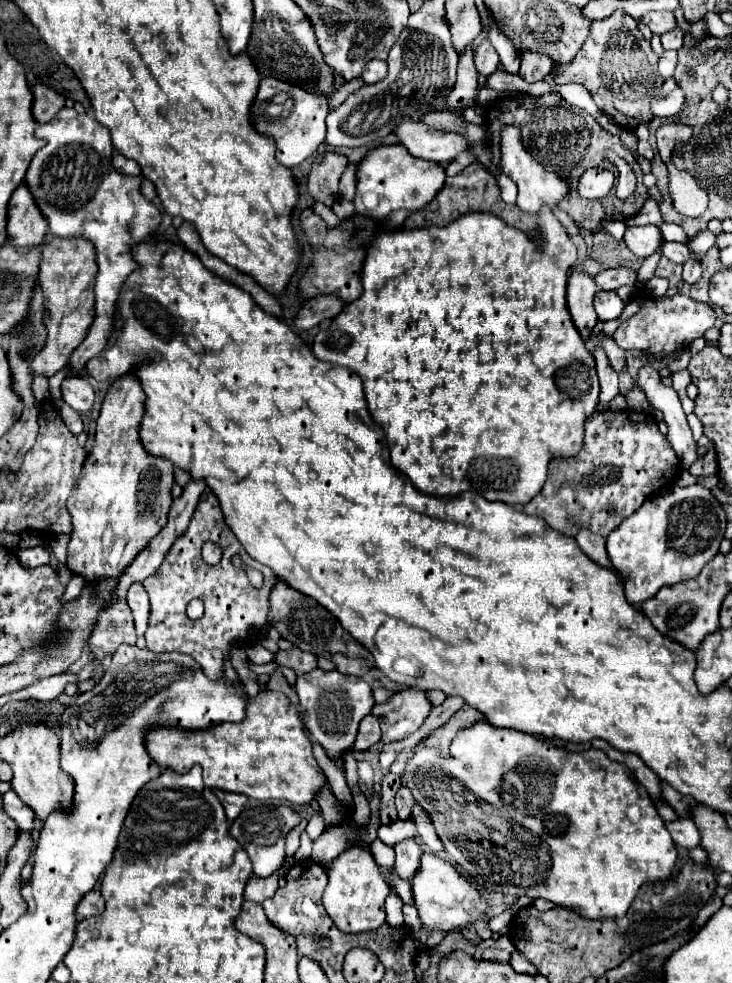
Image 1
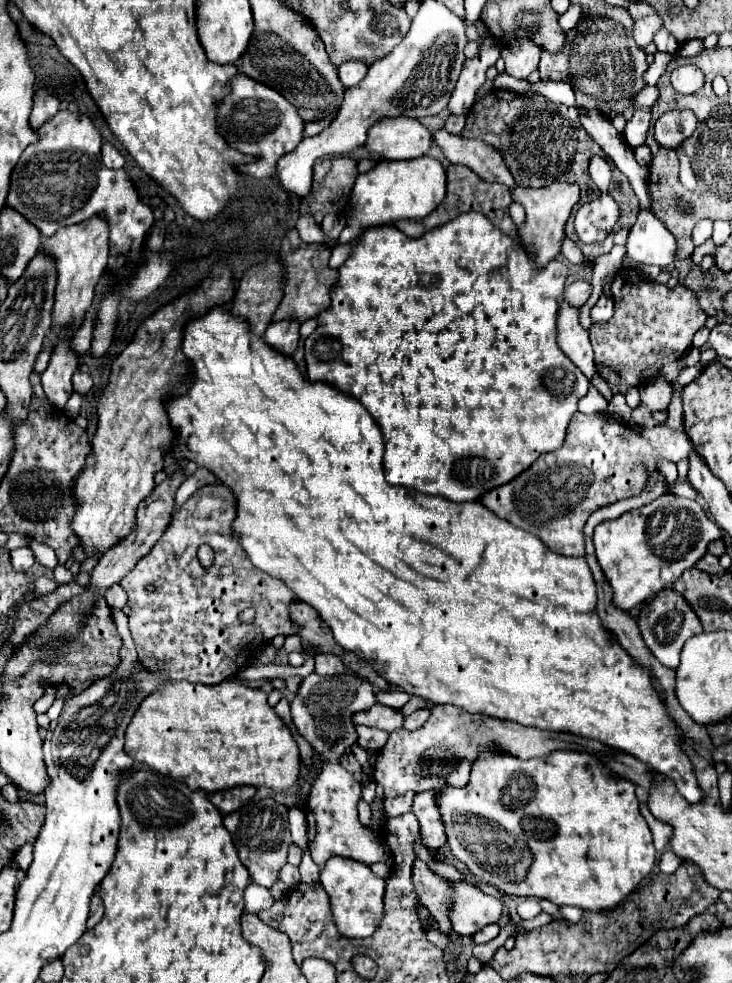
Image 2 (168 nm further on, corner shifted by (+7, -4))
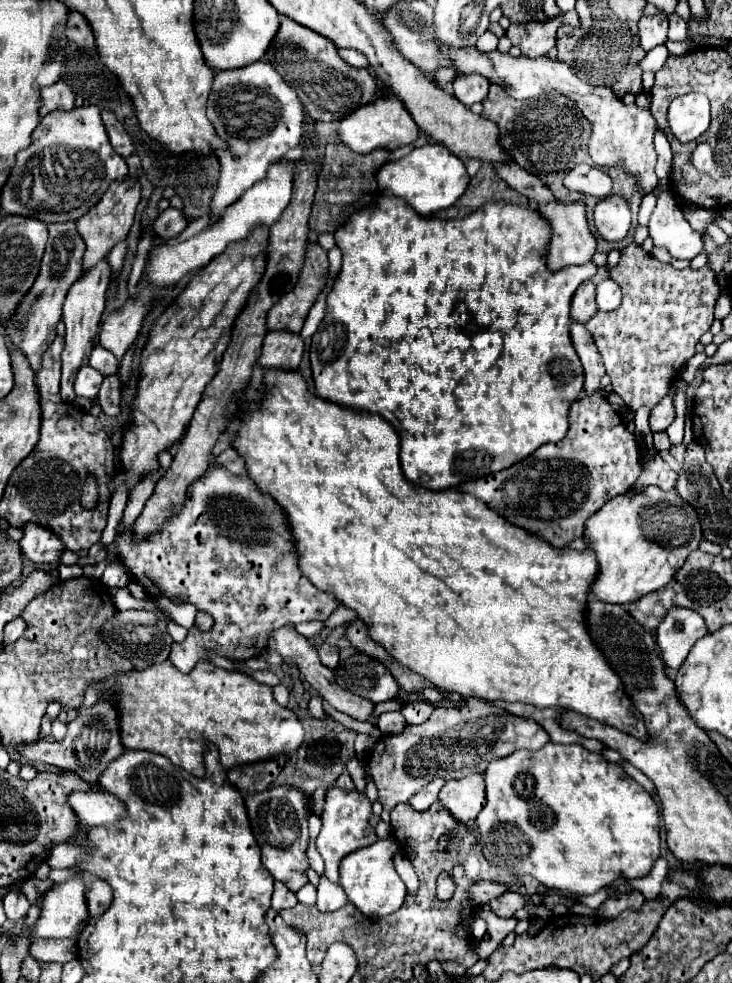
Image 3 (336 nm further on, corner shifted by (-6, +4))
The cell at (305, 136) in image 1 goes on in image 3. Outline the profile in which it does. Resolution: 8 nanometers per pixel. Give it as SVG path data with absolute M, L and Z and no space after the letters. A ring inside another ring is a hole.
M262 60L244 68L216 72L208 98L208 120L214 124L218 136L228 142L228 148L216 152L220 160L220 182L210 204L214 216L220 216L232 200L238 200L242 192L262 180L268 164L280 160L302 142L304 114L306 110L296 92Z

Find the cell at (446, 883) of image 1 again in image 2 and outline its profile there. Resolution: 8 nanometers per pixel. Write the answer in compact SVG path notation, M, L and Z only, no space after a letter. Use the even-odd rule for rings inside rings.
M453 884L455 904L449 912L453 932L459 936L471 936L481 928L499 922L503 904L501 900L483 894L471 884Z

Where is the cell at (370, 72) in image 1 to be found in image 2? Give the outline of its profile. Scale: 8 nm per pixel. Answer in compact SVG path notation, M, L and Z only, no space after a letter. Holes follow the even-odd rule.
M347 62L347 64L341 64L341 66L337 68L337 72L339 72L341 82L343 82L347 88L351 88L351 86L357 86L357 84L365 78L367 66L365 66L363 62Z

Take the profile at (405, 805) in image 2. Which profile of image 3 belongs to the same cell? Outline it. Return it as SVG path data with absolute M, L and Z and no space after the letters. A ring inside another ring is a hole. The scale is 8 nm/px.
M436 778L436 780L432 780L430 784L426 784L416 796L412 796L410 800L408 800L408 804L414 808L414 810L426 810L432 802L436 802L436 798L438 798L438 792L440 792L440 788L444 786L446 782L442 780L442 778Z

